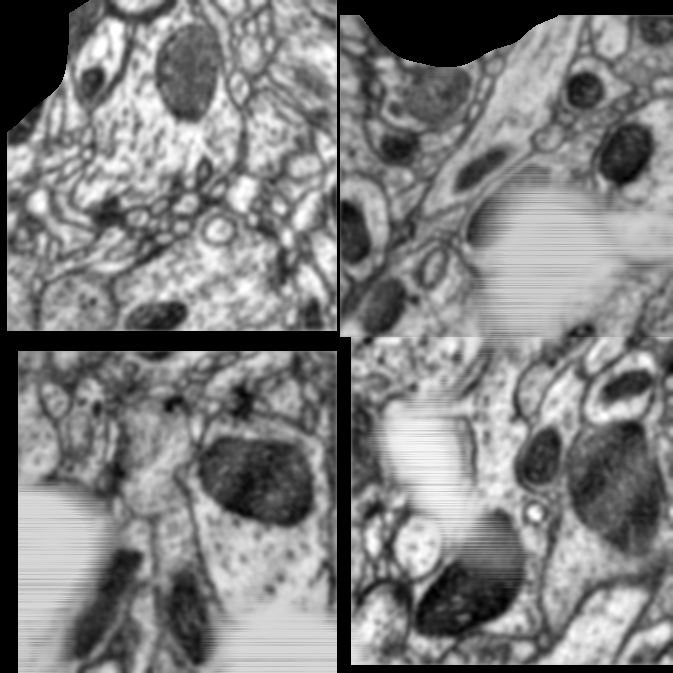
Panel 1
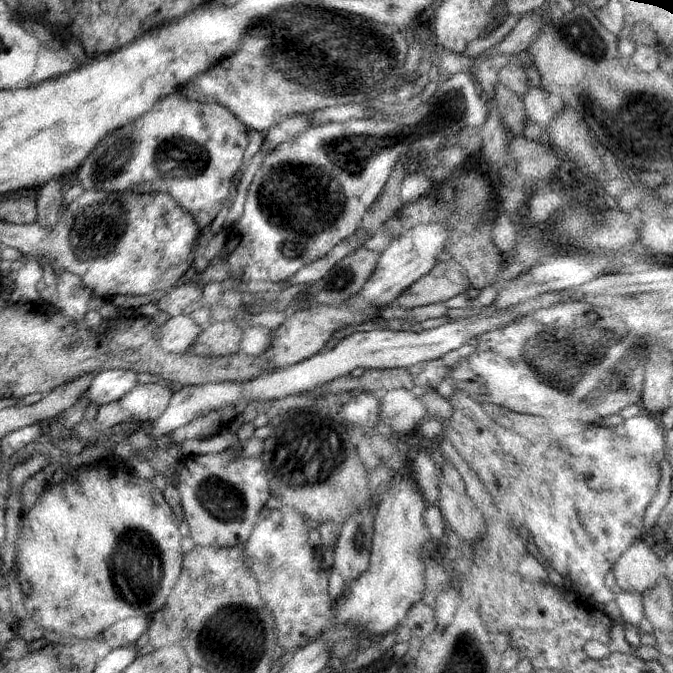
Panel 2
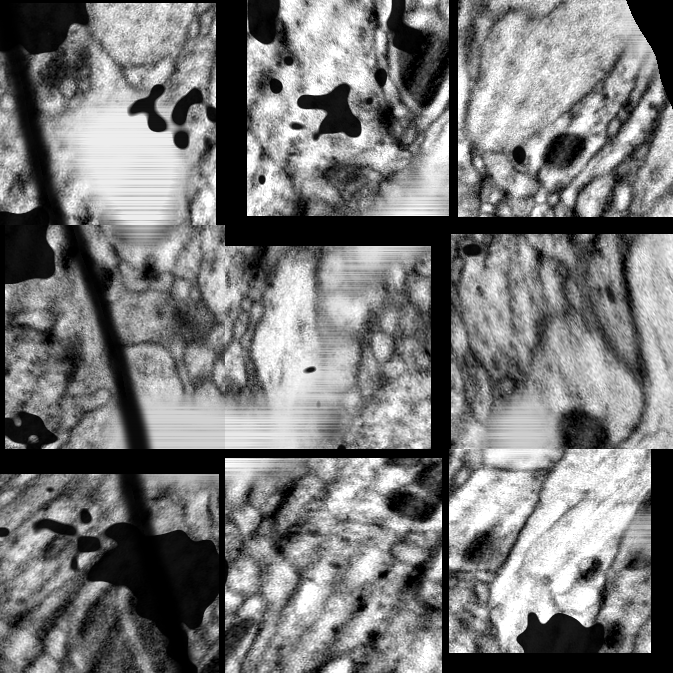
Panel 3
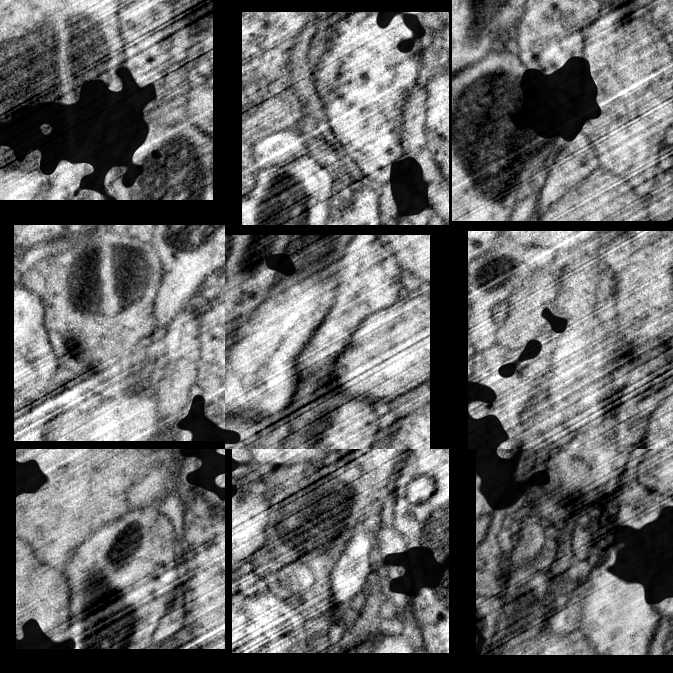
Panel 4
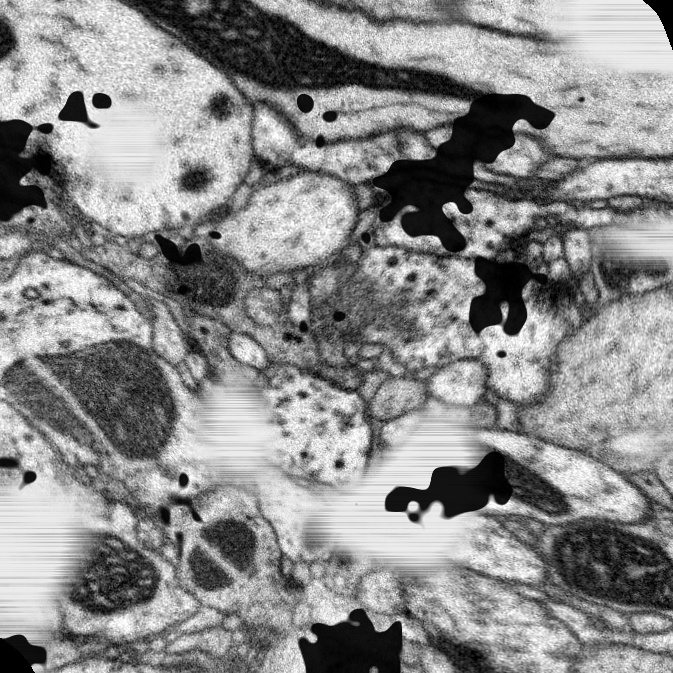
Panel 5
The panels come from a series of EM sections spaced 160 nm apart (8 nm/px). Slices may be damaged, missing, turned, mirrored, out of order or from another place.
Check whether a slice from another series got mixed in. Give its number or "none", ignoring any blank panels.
1

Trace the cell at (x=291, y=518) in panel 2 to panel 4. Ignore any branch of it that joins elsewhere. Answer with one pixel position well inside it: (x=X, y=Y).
(x=628, y=100)

